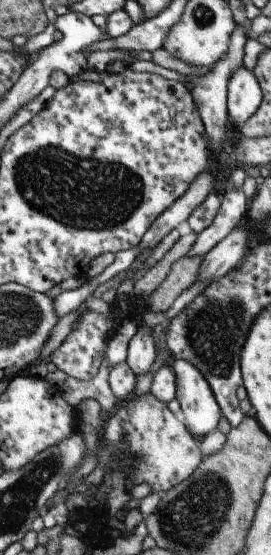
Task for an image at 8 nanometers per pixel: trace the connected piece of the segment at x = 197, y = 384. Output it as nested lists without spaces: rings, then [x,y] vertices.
[[[180,358],[168,363],[175,376],[175,399],[184,414],[184,424],[192,436],[206,436],[216,430],[220,409],[204,376]]]

